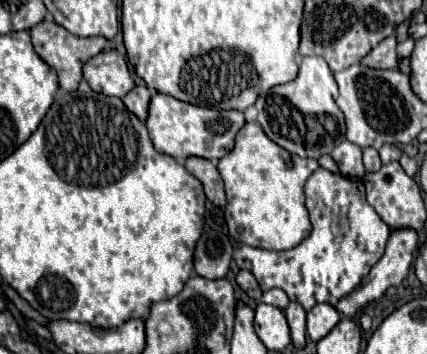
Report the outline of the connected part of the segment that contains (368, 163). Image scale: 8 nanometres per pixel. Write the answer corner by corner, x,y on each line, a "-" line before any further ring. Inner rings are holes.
364,148
364,166
368,172
378,172
382,162
380,162
380,156
374,148

